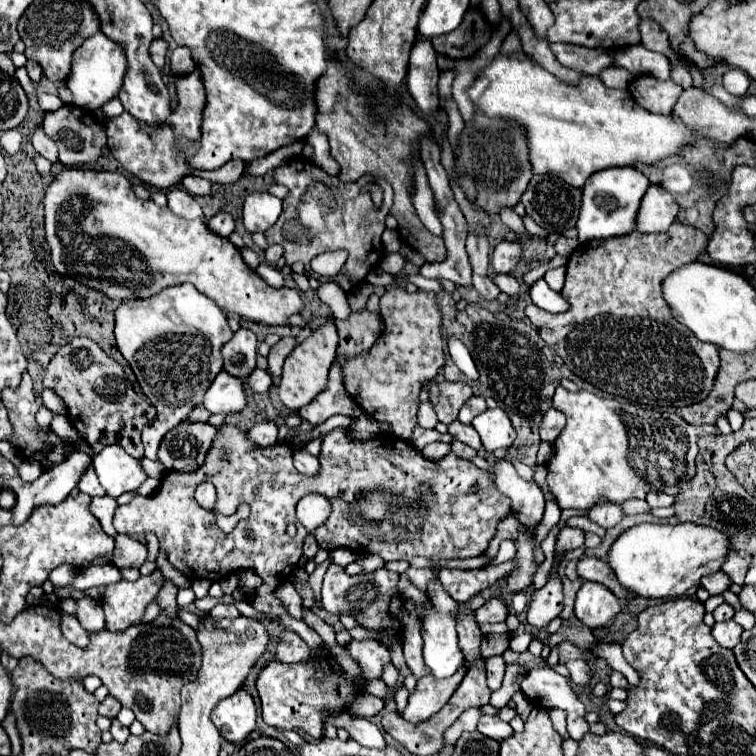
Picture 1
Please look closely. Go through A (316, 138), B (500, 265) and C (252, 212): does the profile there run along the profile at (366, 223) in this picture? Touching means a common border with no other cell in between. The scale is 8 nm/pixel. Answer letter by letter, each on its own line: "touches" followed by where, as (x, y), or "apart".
A: touches (318, 167)
B: apart
C: touches (277, 220)

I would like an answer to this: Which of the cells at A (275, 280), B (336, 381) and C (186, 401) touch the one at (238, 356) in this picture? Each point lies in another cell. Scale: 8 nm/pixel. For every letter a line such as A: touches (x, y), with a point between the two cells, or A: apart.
A: apart
B: apart
C: touches (221, 354)

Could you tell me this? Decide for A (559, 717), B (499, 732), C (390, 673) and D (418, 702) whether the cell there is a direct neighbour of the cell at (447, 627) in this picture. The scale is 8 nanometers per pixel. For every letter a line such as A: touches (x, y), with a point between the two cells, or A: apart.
A: apart
B: apart
C: apart
D: touches (447, 676)

